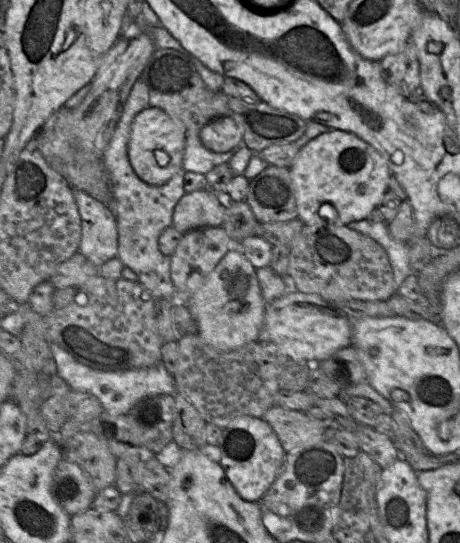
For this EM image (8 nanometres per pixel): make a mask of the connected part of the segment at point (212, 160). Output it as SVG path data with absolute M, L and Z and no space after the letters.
M193 127L186 136L182 169L185 172L196 172L205 175L215 166L227 163L239 147L224 153L210 151L201 143L200 129L201 127Z

